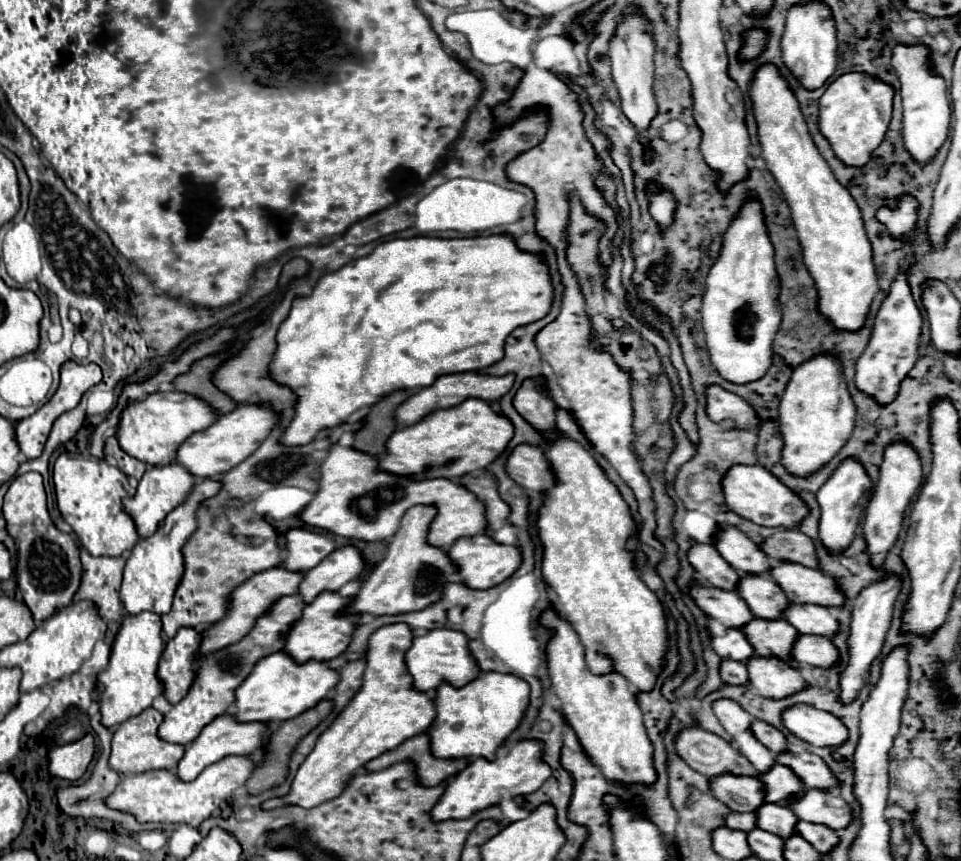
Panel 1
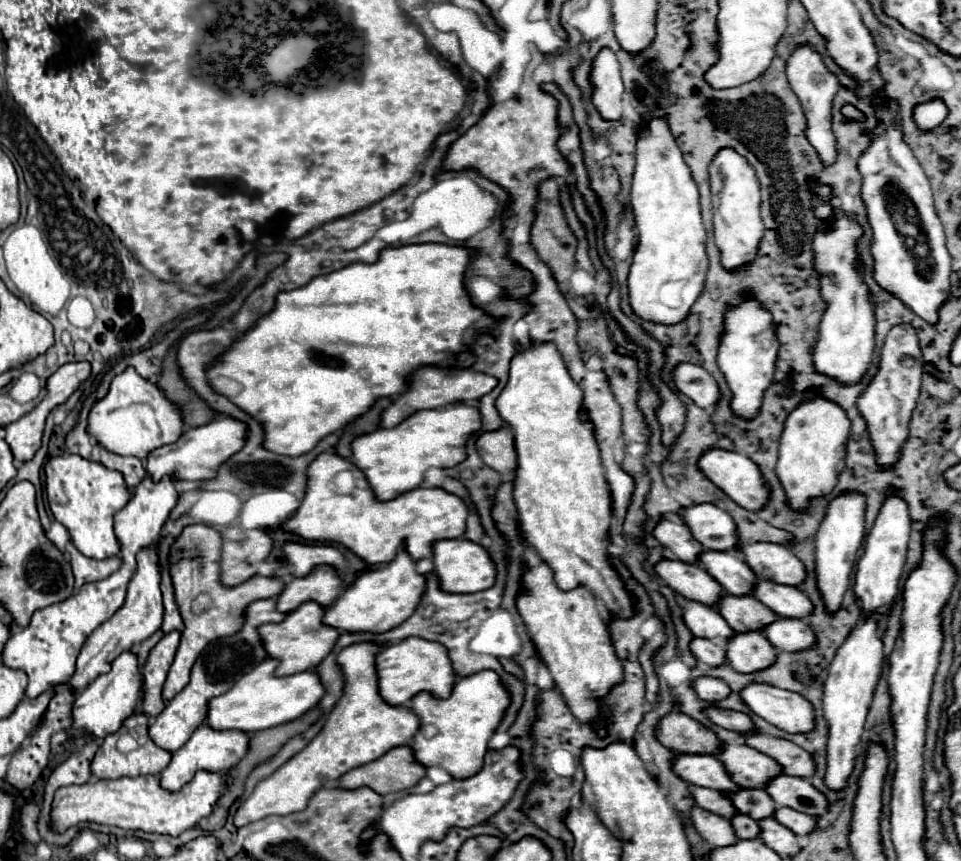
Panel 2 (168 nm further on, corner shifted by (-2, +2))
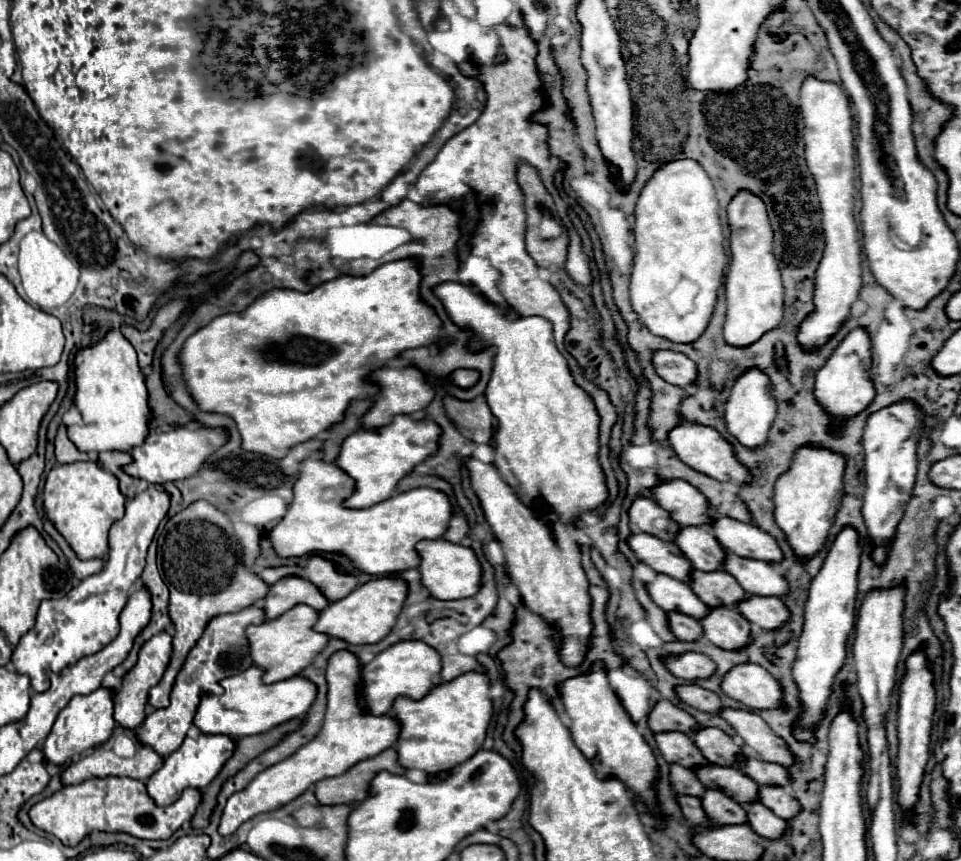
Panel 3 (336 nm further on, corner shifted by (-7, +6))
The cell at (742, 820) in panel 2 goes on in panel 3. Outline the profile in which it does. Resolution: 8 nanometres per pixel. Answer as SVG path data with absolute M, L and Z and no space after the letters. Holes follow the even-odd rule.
M708 789L702 797L702 807L706 815L716 823L716 825L732 825L732 823L748 823L746 819L746 809L738 805L736 801L728 799L722 791Z

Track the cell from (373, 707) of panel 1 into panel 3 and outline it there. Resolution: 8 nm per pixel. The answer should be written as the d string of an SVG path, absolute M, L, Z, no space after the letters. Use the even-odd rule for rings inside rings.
M338 651L328 659L326 679L328 679L328 709L324 717L322 731L300 751L290 755L288 759L264 769L260 775L252 779L252 783L234 793L226 807L220 821L220 835L232 835L244 821L252 819L254 815L276 811L284 807L286 803L300 797L306 789L316 785L318 781L326 777L336 777L348 771L352 765L380 755L380 751L386 751L396 743L396 719L390 715L372 715L360 705L360 671L362 665L358 657L352 651Z

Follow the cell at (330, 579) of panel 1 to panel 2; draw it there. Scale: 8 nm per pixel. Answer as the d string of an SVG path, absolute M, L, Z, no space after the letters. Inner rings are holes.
M315 567L307 577L291 579L289 583L285 583L281 595L277 597L277 611L291 613L307 601L329 607L337 599L339 585L341 577L331 567Z

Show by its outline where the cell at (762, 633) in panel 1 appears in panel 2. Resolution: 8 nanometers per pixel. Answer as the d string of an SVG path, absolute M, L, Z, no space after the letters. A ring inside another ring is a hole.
M725 593L715 609L733 631L743 631L743 627L755 627L755 631L759 631L759 623L763 623L763 619L777 619L777 615L767 611L767 607L763 607L763 603L759 603L753 595L737 597Z

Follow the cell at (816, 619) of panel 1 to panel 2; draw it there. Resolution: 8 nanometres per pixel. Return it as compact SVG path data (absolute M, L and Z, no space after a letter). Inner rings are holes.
M767 579L755 581L753 595L765 607L775 611L779 617L801 619L801 617L807 617L807 611L811 611L811 607L813 607L811 601L797 587L773 583Z

